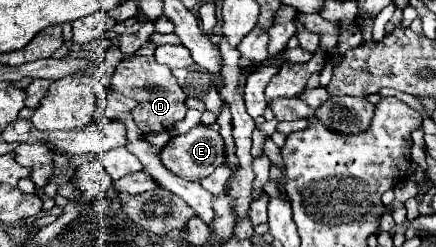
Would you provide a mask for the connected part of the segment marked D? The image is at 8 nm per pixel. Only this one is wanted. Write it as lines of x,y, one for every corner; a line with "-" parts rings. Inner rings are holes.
134,56
130,60
122,60
112,74
110,94
124,94
138,102
138,106
132,110
132,118
144,136
160,134
186,116
186,94
178,86
170,68
158,64
152,56

